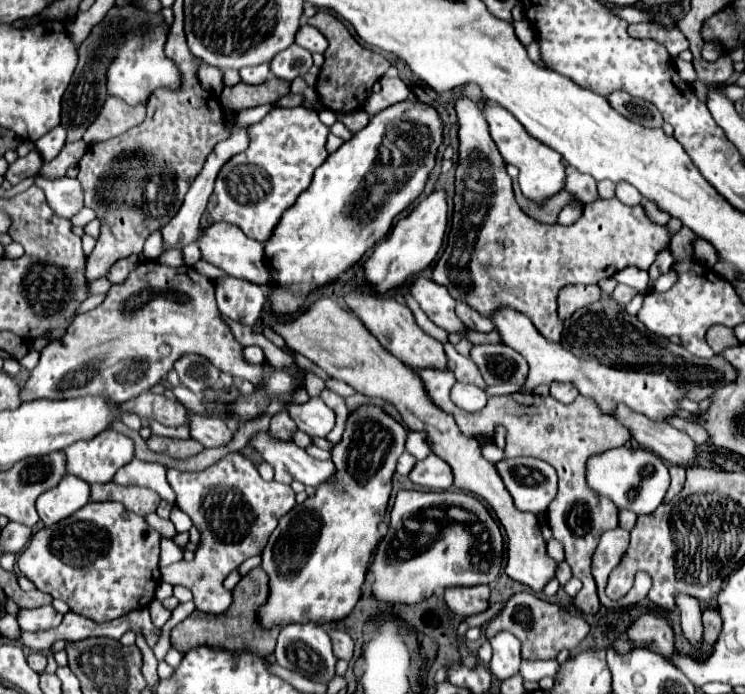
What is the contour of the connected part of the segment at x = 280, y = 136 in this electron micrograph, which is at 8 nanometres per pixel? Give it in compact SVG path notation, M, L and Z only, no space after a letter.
M307 107L273 109L263 121L251 125L251 147L235 155L215 183L207 211L213 221L227 221L237 225L247 237L265 243L281 215L295 203L295 199L311 185L313 173L325 163L329 127L325 127L317 113Z

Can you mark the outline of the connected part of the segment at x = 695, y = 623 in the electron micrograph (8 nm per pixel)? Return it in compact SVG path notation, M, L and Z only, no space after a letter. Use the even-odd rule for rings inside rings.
M675 593L675 607L679 609L683 635L699 651L701 649L701 641L703 641L703 625L701 625L699 599L695 599L691 595L685 595L685 593Z

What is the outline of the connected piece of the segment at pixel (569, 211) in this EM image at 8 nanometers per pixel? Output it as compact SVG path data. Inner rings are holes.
M575 201L575 203L567 205L567 207L561 211L561 215L559 215L559 223L561 223L561 225L571 225L571 223L575 223L575 221L579 219L581 211L583 211L581 201Z

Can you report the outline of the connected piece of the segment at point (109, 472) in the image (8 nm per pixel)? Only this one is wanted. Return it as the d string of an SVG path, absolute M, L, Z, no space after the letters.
M103 431L91 441L79 441L65 449L67 471L85 483L109 483L119 467L133 459L133 441L119 431Z

